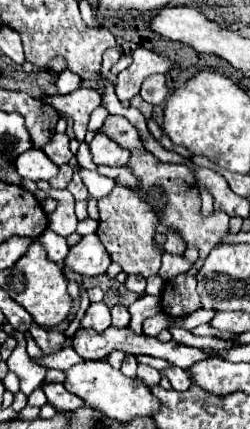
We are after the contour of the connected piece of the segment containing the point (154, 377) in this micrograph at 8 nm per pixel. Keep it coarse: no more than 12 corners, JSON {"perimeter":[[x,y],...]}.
{"perimeter":[[138,365],[138,379],[148,387],[160,383],[160,371]]}

